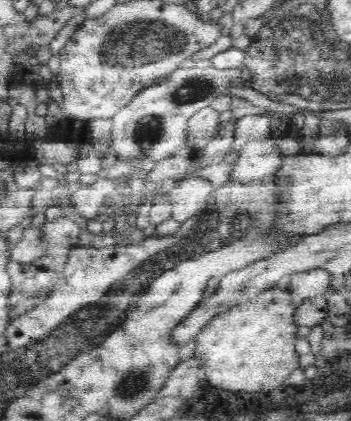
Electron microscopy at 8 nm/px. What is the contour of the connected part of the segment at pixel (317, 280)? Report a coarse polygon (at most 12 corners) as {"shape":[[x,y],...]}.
{"shape":[[330,270],[291,274],[288,287],[300,301],[328,292]]}

